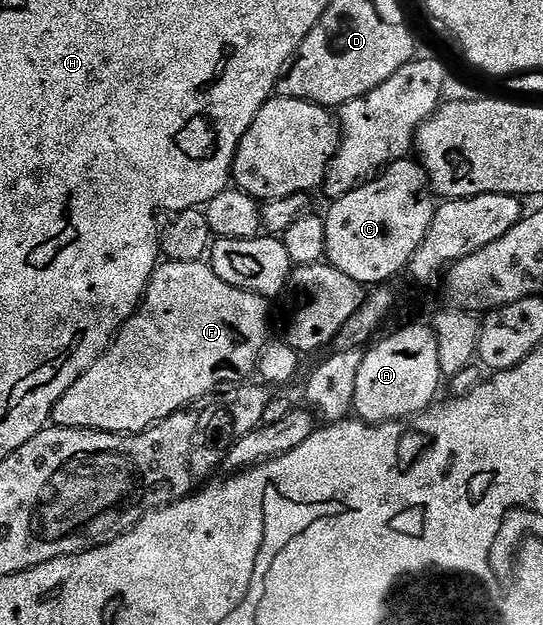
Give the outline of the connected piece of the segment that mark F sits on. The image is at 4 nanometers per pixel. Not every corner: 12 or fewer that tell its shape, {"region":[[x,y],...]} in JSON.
{"region":[[164,260],[61,395],[143,433],[259,367],[268,302]]}

